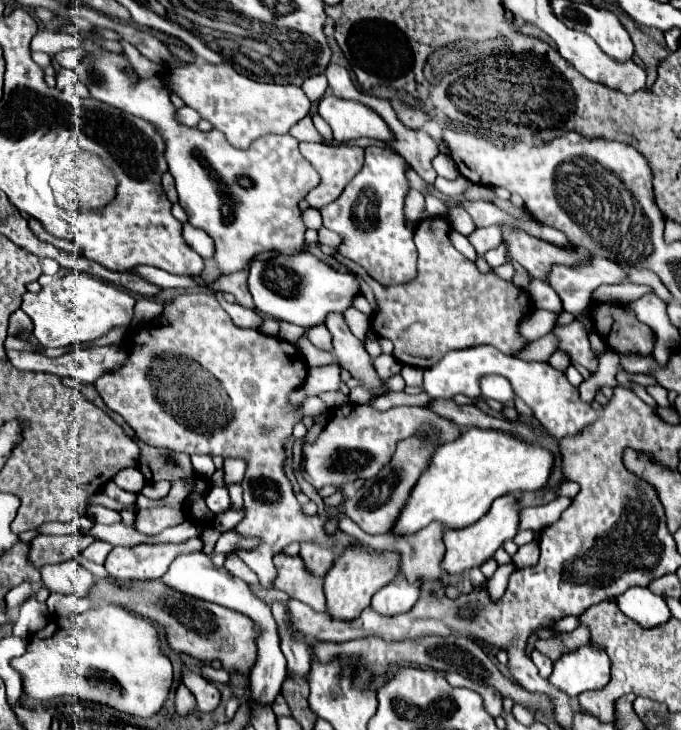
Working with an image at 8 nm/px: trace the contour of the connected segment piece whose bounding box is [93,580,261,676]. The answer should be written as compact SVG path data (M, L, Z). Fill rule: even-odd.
M107 580L99 584L99 588L93 590L99 598L111 604L119 604L143 618L149 618L157 624L161 624L167 632L167 640L171 642L171 648L175 652L185 652L201 662L213 662L219 660L223 668L233 674L239 672L243 676L251 674L251 668L257 662L257 646L255 640L259 638L261 630L255 626L255 622L235 610L205 602L205 600L195 600L189 596L183 596L179 592L171 592L165 584L157 580L147 580L145 584L135 584L137 588L109 588Z

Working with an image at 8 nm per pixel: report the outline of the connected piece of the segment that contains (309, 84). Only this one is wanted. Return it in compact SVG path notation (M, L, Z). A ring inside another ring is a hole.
M313 76L313 78L307 78L307 80L303 82L301 88L303 88L303 92L307 94L307 98L309 98L311 102L321 100L323 94L325 94L325 90L327 90L327 78L325 78L325 76Z

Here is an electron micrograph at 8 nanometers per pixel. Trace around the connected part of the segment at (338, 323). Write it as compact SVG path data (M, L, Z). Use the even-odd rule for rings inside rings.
M331 312L325 318L325 326L333 336L333 356L339 360L341 368L349 370L353 378L359 378L365 388L381 390L383 380L373 370L371 358L363 348L363 340L355 338L339 312Z

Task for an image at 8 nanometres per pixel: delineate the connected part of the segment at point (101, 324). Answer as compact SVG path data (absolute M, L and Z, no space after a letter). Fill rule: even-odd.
M71 272L67 276L55 278L37 294L25 292L21 304L23 312L29 314L35 324L35 338L47 348L63 348L99 340L113 328L127 326L133 320L133 306L135 298L129 292L123 292L123 288L81 272Z

